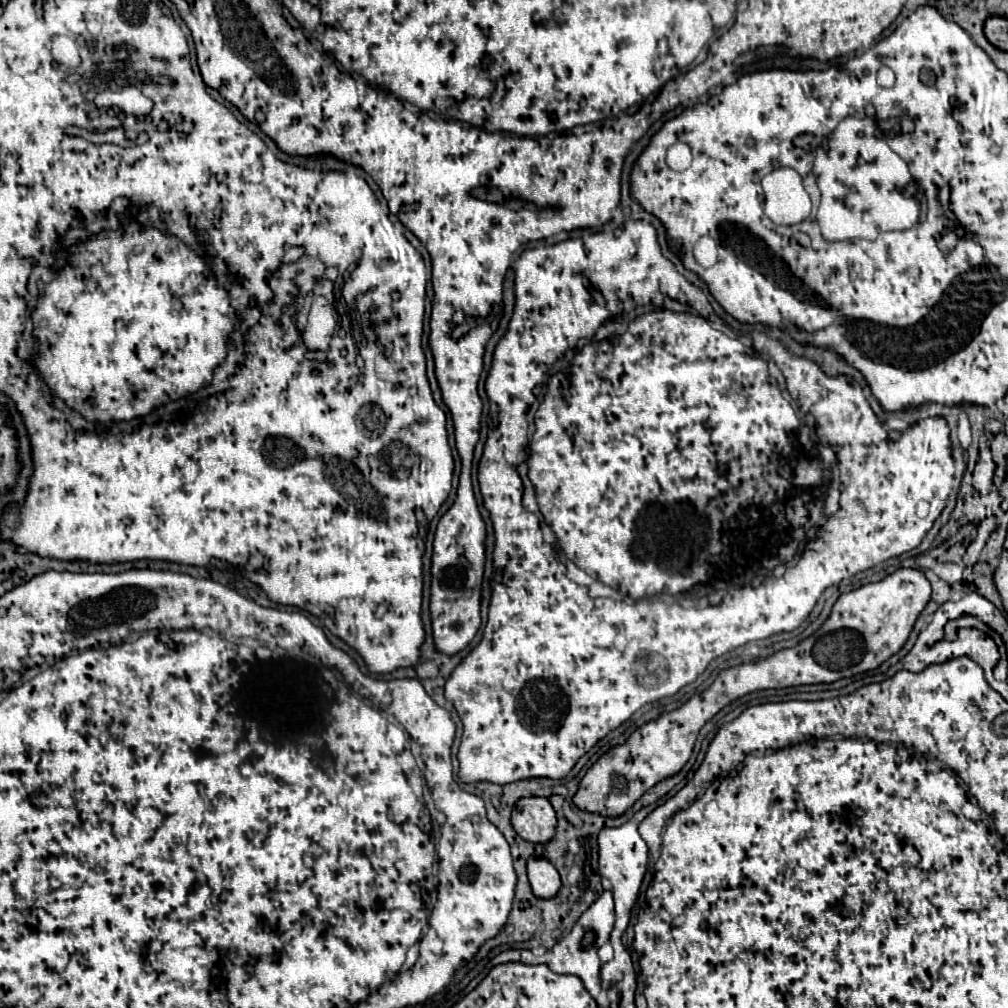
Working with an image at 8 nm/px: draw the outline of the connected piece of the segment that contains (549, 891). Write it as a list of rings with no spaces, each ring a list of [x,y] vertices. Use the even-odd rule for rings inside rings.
[[[531,857],[527,861],[527,875],[531,883],[531,891],[539,899],[551,899],[557,895],[561,887],[561,879],[557,869],[543,857]]]

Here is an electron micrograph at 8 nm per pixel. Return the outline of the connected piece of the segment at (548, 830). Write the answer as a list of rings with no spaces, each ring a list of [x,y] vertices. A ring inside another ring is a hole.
[[[525,797],[515,803],[513,829],[531,843],[547,843],[555,835],[555,809],[545,797]]]

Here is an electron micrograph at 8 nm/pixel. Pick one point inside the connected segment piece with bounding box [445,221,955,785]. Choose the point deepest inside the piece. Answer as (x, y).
(556, 670)

